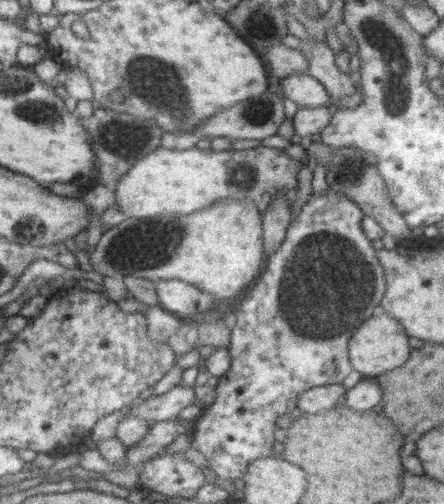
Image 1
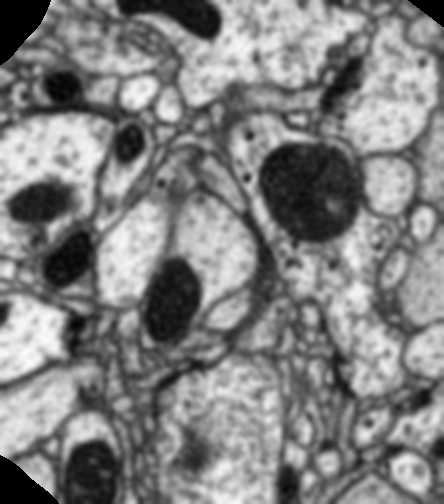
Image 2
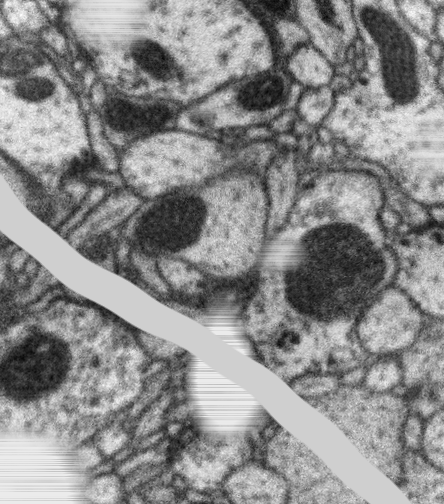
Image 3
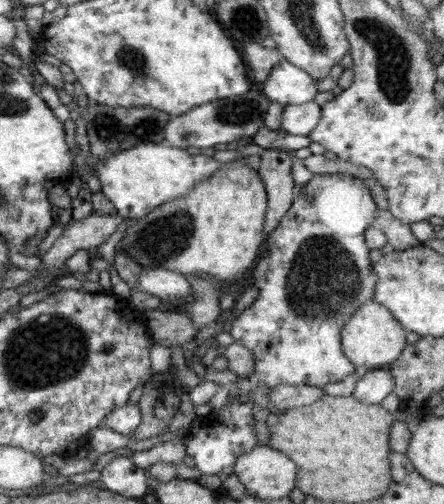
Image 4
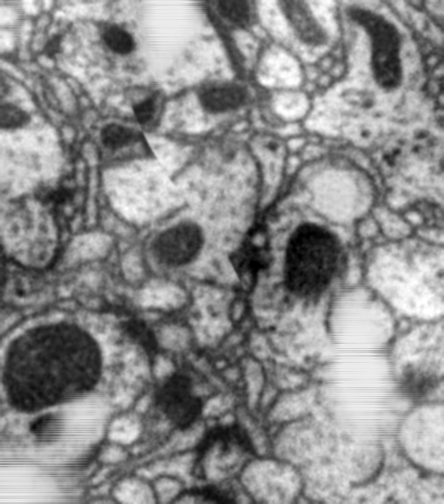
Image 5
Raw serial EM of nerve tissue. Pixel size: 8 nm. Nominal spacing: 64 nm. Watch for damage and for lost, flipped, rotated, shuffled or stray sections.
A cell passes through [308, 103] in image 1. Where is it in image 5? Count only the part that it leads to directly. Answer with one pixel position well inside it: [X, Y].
[278, 69]

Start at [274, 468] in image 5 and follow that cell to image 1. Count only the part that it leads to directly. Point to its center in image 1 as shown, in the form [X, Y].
[271, 484]

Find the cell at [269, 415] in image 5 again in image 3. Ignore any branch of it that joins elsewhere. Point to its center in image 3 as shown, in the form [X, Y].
[313, 385]

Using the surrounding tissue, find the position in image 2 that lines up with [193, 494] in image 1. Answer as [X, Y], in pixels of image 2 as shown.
[397, 422]

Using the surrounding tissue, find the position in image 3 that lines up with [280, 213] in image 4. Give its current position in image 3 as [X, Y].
[282, 210]

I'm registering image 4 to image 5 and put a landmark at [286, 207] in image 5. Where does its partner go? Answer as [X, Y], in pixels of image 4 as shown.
[294, 220]

